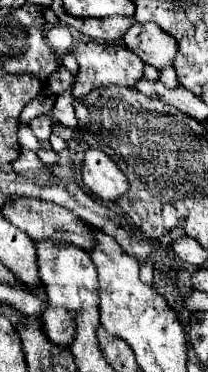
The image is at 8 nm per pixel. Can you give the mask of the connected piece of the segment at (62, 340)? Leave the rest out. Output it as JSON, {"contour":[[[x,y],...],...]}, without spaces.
{"contour":[[[46,307],[42,321],[52,343],[60,347],[68,347],[68,343],[72,343],[72,327],[76,327],[76,323],[72,323],[72,315],[68,315],[68,311],[60,307]]]}

